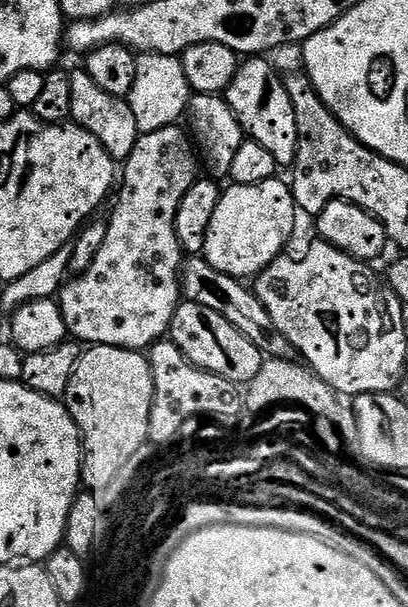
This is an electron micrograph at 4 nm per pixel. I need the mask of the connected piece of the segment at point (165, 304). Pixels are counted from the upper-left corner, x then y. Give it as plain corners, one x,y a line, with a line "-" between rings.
172,126
140,135
137,146
133,146
133,154
129,154
122,165
121,179
117,184
119,201
111,216
106,217
105,242
101,250
97,250
93,266
68,279
58,293
57,303
63,312
67,331
84,345
104,344
147,350
171,331
173,314
181,303
181,269
185,259
175,225
177,206
181,206
181,198
189,194
189,186
193,186
201,176
201,161
196,145
192,137
181,129
182,127

